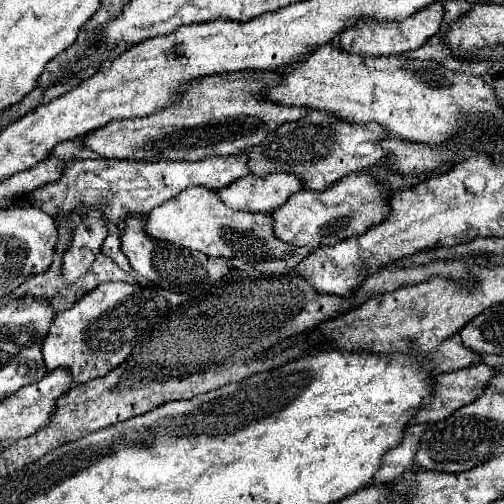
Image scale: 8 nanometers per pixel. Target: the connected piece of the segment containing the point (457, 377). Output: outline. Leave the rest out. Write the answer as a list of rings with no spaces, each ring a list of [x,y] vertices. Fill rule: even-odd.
[[[481,362],[481,364],[467,366],[463,370],[437,376],[435,378],[437,390],[433,396],[433,404],[429,404],[427,408],[421,408],[419,414],[411,420],[411,424],[439,422],[447,418],[455,410],[463,408],[467,402],[473,402],[475,398],[479,398],[495,374],[497,374],[495,368]]]

